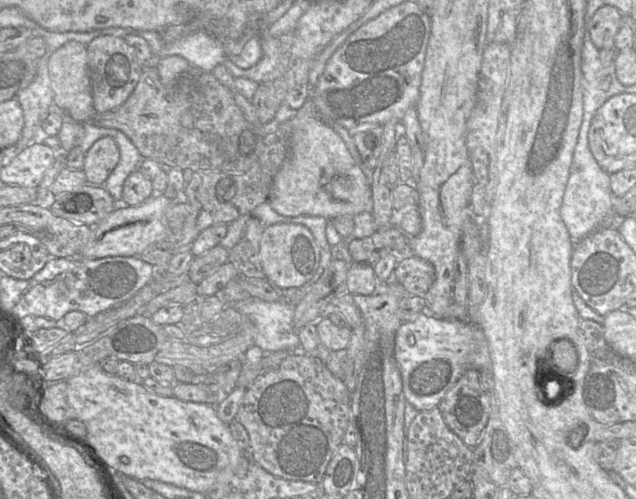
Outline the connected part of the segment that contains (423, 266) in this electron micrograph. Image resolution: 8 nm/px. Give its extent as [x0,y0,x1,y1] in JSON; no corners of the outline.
[393,255,435,297]

